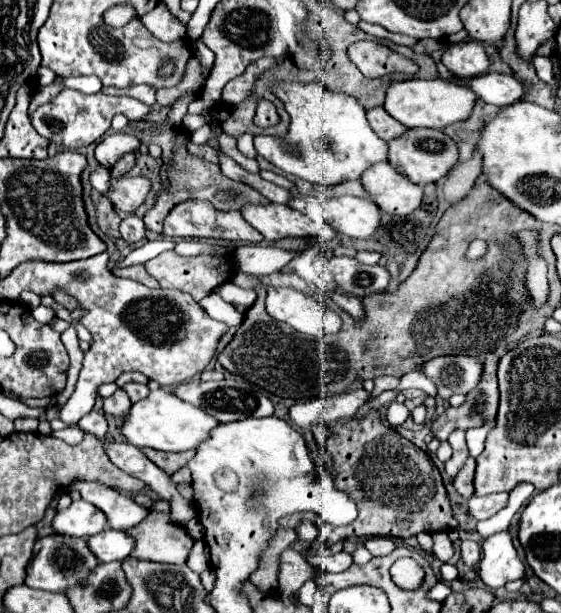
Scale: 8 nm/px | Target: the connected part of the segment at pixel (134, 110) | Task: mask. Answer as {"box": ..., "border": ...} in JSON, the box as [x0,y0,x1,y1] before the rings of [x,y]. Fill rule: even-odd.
{"box":[31,90,151,148],"border":[[[63,90],[49,104],[39,106],[31,116],[31,122],[33,128],[49,142],[55,142],[65,148],[83,148],[95,142],[97,138],[101,138],[111,128],[111,120],[115,114],[125,114],[133,122],[133,120],[143,120],[149,112],[151,108],[135,98],[107,96],[103,92],[87,96],[77,90]]]}

